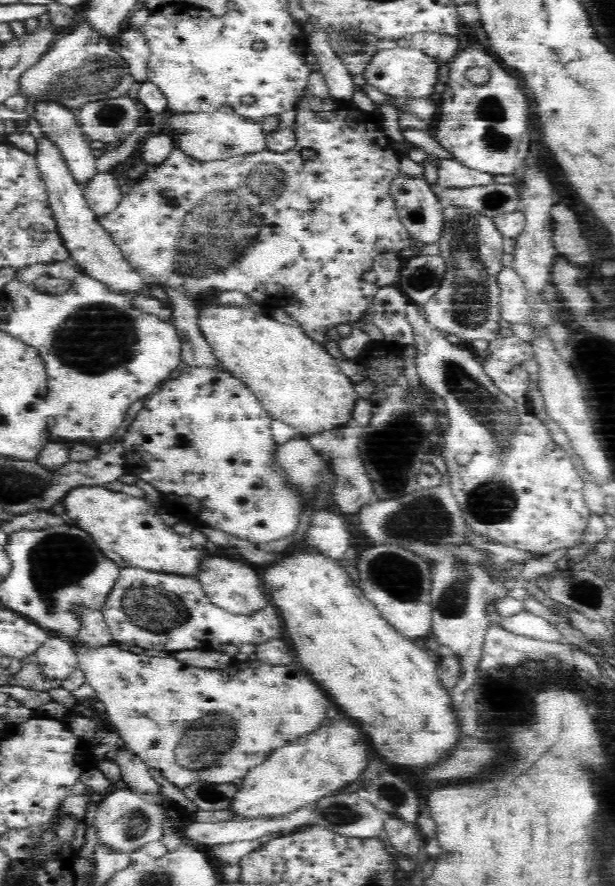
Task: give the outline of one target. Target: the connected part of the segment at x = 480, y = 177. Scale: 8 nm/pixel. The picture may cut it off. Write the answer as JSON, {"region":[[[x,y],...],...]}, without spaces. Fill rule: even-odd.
{"region":[[[454,158],[444,159],[437,168],[436,178],[438,188],[469,187],[480,184],[492,184],[495,175],[470,168]]]}

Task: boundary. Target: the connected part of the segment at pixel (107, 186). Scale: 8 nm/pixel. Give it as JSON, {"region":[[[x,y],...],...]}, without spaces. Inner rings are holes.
{"region":[[[96,172],[83,183],[83,195],[88,207],[98,217],[112,212],[120,203],[118,179],[110,172]]]}

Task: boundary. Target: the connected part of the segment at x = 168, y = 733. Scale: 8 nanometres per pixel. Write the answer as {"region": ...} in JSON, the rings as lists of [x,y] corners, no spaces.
{"region":[[[68,634],[65,638],[75,648],[78,667],[86,677],[85,683],[90,684],[98,698],[106,704],[106,714],[112,724],[116,724],[114,730],[120,734],[120,738],[126,740],[130,750],[144,758],[148,766],[158,768],[164,778],[180,790],[192,786],[194,782],[241,782],[251,768],[268,758],[272,750],[316,728],[328,710],[330,700],[326,692],[296,664],[272,666],[258,660],[248,664],[242,658],[224,668],[200,668],[182,664],[172,656],[158,658],[134,654],[130,650],[122,650],[117,643],[94,646],[76,634]]]}

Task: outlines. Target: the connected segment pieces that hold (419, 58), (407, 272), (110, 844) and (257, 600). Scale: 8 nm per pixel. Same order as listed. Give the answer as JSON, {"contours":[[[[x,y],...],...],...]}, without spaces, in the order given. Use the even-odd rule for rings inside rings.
{"contours":[[[[412,44],[404,47],[398,45],[395,48],[378,49],[377,54],[363,72],[367,84],[372,84],[382,94],[386,94],[392,102],[396,102],[396,108],[404,114],[410,114],[410,101],[430,97],[435,93],[434,86],[438,84],[438,74],[440,74],[440,60]]],[[[419,254],[414,258],[406,259],[405,262],[408,262],[408,264],[398,274],[400,280],[397,280],[396,284],[411,300],[418,302],[418,304],[426,304],[438,292],[438,288],[446,272],[446,261],[439,254],[428,254],[428,256]]],[[[120,785],[97,806],[95,815],[95,840],[98,845],[106,851],[121,853],[136,852],[150,840],[160,840],[162,838],[162,822],[168,813],[165,805],[160,805],[153,801],[148,804],[148,799],[135,795],[126,786]]],[[[226,556],[211,557],[204,560],[202,570],[199,572],[199,581],[204,592],[212,604],[229,610],[230,612],[248,614],[258,612],[268,606],[268,600],[262,598],[262,590],[258,586],[259,573],[253,565],[246,561],[234,561]]]]}

